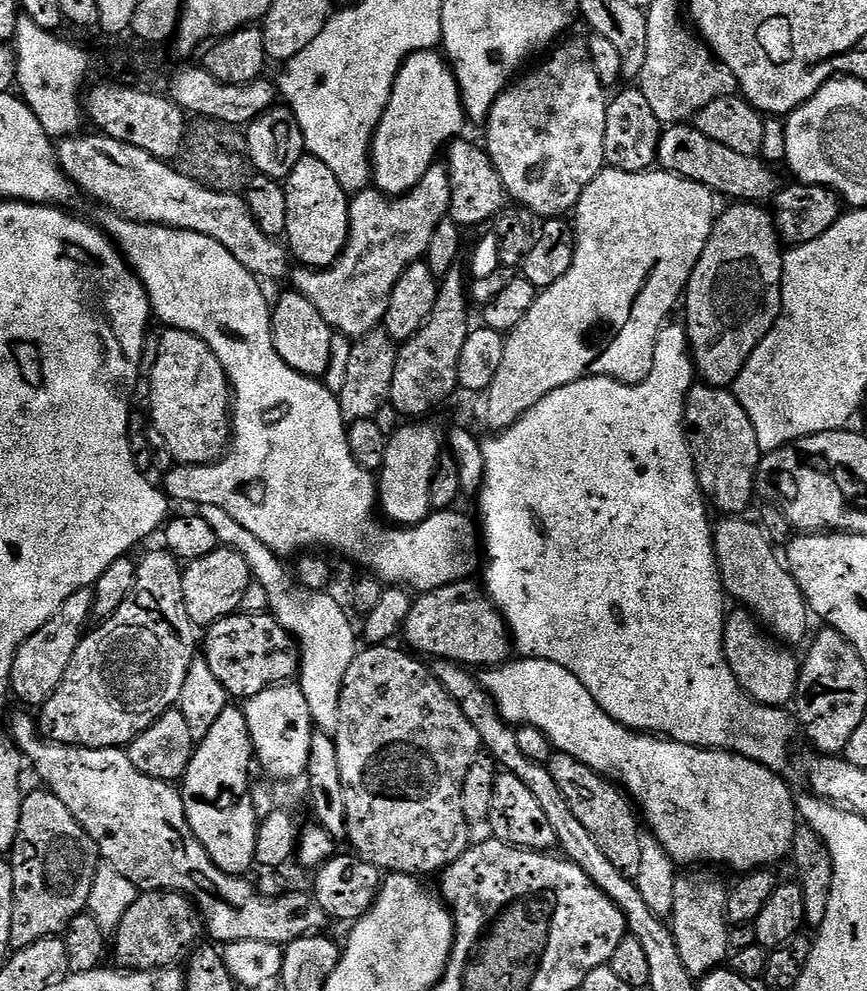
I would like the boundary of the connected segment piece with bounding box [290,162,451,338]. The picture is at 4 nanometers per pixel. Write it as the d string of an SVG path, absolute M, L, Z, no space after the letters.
M440 162L429 166L426 174L422 174L419 182L405 196L385 196L372 186L355 193L348 202L348 241L344 246L344 252L328 268L297 267L297 272L295 269L290 276L291 287L310 298L310 302L314 302L314 310L322 314L333 333L359 338L368 332L377 331L388 309L388 299L394 282L398 282L402 273L427 253L429 240L433 237L438 222L442 222L448 216L450 196L448 171Z

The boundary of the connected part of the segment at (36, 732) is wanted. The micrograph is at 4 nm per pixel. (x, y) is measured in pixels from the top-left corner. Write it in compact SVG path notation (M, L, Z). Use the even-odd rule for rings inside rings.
M20 712L12 720L12 729L10 729L12 741L16 743L16 747L24 751L25 761L30 765L34 771L40 775L41 785L46 786L47 791L53 792L56 797L62 802L62 806L66 806L66 810L70 810L70 814L74 814L74 818L79 820L80 825L86 830L86 834L90 834L90 838L96 844L96 851L99 859L103 863L108 864L114 870L118 870L118 874L122 874L122 878L130 878L130 882L134 882L134 886L138 890L145 892L180 892L183 896L187 896L192 901L201 921L203 927L213 936L211 939L217 945L227 946L234 942L246 942L246 938L255 938L258 942L274 942L281 946L287 946L290 942L294 942L298 938L309 935L309 933L316 934L321 931L320 928L326 924L326 917L323 910L318 906L316 897L304 892L288 892L285 896L263 896L254 885L248 881L244 876L231 876L226 874L215 864L210 858L210 854L206 854L206 850L202 846L202 842L198 842L198 838L194 834L194 830L190 830L190 822L184 813L184 799L181 798L179 791L169 781L159 780L158 778L150 778L146 774L142 774L142 770L138 770L138 766L134 766L134 762L130 762L127 751L124 748L79 748L73 744L53 744L52 741L44 739L40 735L40 729L37 721L32 720L26 713Z

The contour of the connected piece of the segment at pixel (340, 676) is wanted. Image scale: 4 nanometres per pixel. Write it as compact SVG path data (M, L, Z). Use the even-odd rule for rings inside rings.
M214 503L197 505L196 514L212 527L219 545L240 552L251 570L253 581L266 591L269 615L291 633L300 645L300 671L298 683L310 709L313 725L317 731L335 737L340 725L340 698L346 670L353 664L358 645L351 615L330 592L307 589L288 576L280 562L281 557L255 538L244 526L235 522L226 510Z

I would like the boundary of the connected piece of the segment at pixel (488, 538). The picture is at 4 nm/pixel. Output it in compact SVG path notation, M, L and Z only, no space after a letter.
M683 323L671 324L661 328L654 346L654 364L641 384L623 384L609 376L587 376L575 380L546 394L526 410L518 422L492 434L488 441L483 441L486 470L484 485L478 493L479 523L482 525L483 543L484 540L488 543L489 556L483 583L489 600L508 623L515 651L524 658L558 662L558 666L566 666L566 670L570 670L570 674L574 674L574 678L578 678L578 682L590 690L590 698L594 698L594 702L598 702L598 706L602 706L602 710L606 710L606 714L614 718L616 724L641 734L659 734L669 740L693 744L699 748L736 752L767 768L784 770L780 768L787 766L788 755L792 752L792 739L798 736L793 717L789 713L787 716L783 707L770 708L753 700L738 682L738 678L734 678L726 662L726 593L720 580L720 567L712 541L714 526L708 522L710 508L704 493L700 491L684 426L684 401L694 387L694 365L688 347L688 333Z

